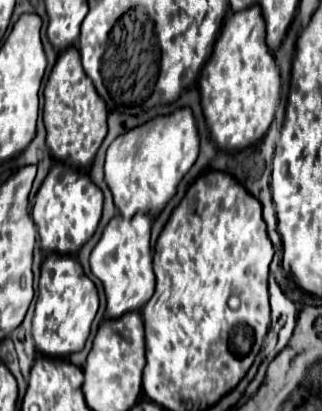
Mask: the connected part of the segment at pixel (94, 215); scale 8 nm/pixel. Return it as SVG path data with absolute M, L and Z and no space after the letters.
M56 162L56 166L42 182L32 208L32 218L38 226L40 244L44 250L60 254L76 254L82 248L82 244L96 232L96 226L102 216L102 192L88 178L86 172L78 170L64 172L64 168L66 166L62 162Z

